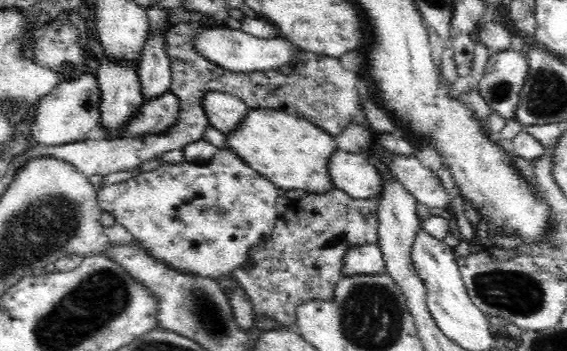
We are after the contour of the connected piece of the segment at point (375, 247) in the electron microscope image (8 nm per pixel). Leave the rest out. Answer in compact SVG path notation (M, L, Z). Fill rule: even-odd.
M378 243L348 247L342 275L377 275L377 273L387 273L385 258Z

